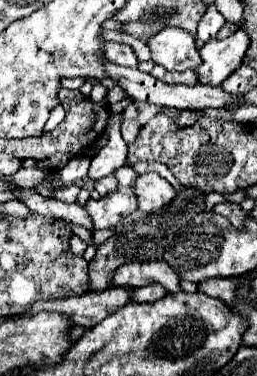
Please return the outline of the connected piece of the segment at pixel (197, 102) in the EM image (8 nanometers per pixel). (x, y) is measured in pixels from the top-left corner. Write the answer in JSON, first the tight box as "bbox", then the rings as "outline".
{"bbox":[106,61,234,109],"outline":[[[108,61],[106,65],[106,71],[112,79],[116,79],[120,83],[120,87],[128,93],[128,97],[136,99],[136,101],[146,101],[146,103],[154,103],[154,105],[160,105],[160,107],[176,107],[176,109],[206,109],[206,107],[212,107],[212,109],[220,109],[224,105],[228,105],[234,95],[230,93],[224,93],[222,87],[210,87],[210,85],[168,85],[164,81],[158,81],[154,79],[150,73],[142,73],[140,69],[128,69],[128,67],[120,67],[120,65],[114,65]]]}

